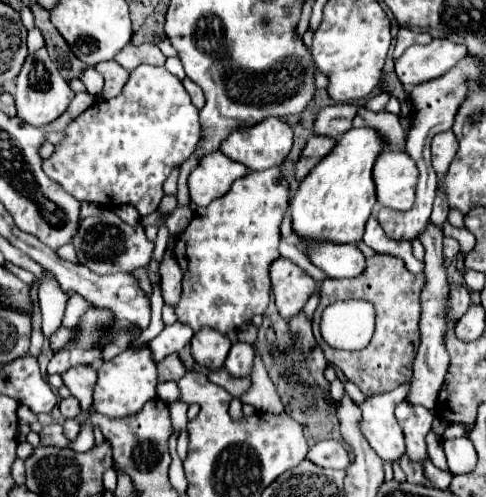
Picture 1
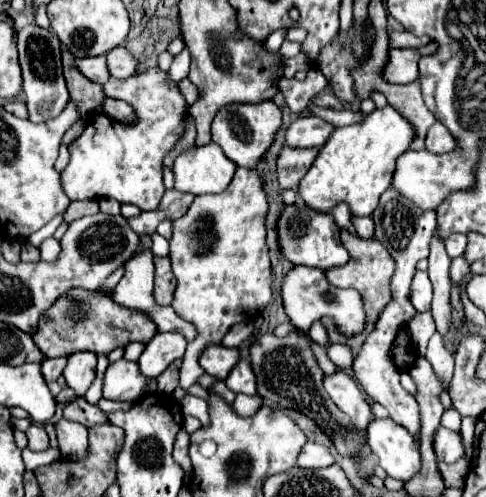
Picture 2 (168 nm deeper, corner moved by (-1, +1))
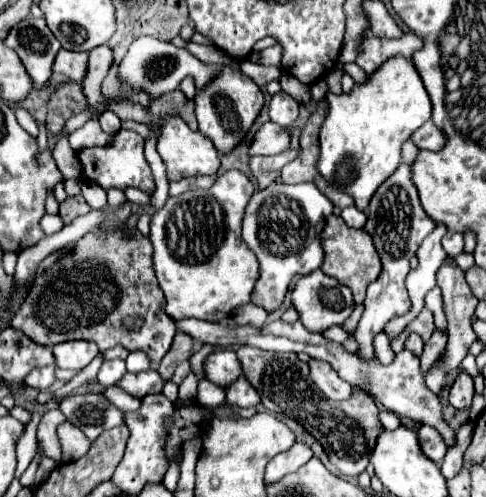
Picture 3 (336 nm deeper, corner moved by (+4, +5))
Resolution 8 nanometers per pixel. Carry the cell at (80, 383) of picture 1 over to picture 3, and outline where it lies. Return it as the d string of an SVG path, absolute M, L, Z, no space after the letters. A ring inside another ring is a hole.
M85 340L63 342L53 348L55 364L63 370L73 370L73 372L83 370L97 356L97 352L99 352L97 346L93 342L85 342Z

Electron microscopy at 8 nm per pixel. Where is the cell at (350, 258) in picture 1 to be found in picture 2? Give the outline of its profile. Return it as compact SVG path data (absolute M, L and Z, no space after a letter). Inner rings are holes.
M296 198L294 204L284 204L284 210L276 222L280 252L292 266L312 266L320 270L328 270L334 266L344 266L348 260L348 252L340 244L338 226L334 224L332 214L316 212L304 204L302 198Z

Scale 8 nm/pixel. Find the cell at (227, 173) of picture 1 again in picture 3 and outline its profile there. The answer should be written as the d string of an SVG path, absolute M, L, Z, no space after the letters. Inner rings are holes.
M165 118L161 138L157 140L157 152L163 158L167 166L167 178L169 180L183 180L183 178L195 178L195 176L215 176L221 158L215 150L213 142L209 138L203 138L201 132L193 132L181 118Z

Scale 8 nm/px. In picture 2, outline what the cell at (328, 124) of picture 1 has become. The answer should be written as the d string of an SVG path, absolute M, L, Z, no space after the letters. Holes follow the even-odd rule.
M318 116L298 118L294 120L284 136L284 146L288 148L320 148L328 136L332 134L334 126L324 122Z

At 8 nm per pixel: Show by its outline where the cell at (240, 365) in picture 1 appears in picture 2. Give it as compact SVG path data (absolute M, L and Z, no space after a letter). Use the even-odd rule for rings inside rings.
M246 358L240 360L240 364L236 364L236 368L230 372L226 386L234 392L234 394L246 394L246 396L256 396L256 376L252 372L252 366L248 364Z

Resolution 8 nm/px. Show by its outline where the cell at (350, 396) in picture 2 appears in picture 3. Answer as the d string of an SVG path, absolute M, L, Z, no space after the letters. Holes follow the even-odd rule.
M311 360L311 362L309 362L309 368L311 368L311 378L313 378L313 382L319 386L319 390L321 390L329 400L343 402L343 400L351 398L353 386L347 384L343 378L339 378L339 374L331 368L331 364L321 362L321 360Z

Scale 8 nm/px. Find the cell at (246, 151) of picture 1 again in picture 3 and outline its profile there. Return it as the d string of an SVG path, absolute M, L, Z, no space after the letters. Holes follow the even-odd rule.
M225 68L205 90L197 92L195 96L195 114L199 120L199 132L207 136L221 154L229 154L247 136L249 128L261 114L263 104L265 96L251 78L231 68Z

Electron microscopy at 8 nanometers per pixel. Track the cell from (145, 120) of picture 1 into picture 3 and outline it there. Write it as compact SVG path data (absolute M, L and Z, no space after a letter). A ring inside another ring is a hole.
M119 130L109 140L109 144L83 148L83 150L77 152L81 174L89 182L95 182L105 190L111 190L111 188L119 188L119 190L139 188L139 190L143 190L147 194L153 194L155 192L155 182L153 182L151 168L149 168L149 164L145 160L145 154L143 154L143 146L145 146L145 142L143 142L143 138L139 134L129 132L129 130Z

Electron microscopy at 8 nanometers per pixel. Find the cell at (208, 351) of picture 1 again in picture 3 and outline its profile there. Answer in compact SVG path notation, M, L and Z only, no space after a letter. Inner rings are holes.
M233 348L217 350L217 352L209 354L207 360L205 360L205 364L203 364L203 368L205 368L207 378L213 384L223 386L223 388L241 376L239 360L237 360Z

